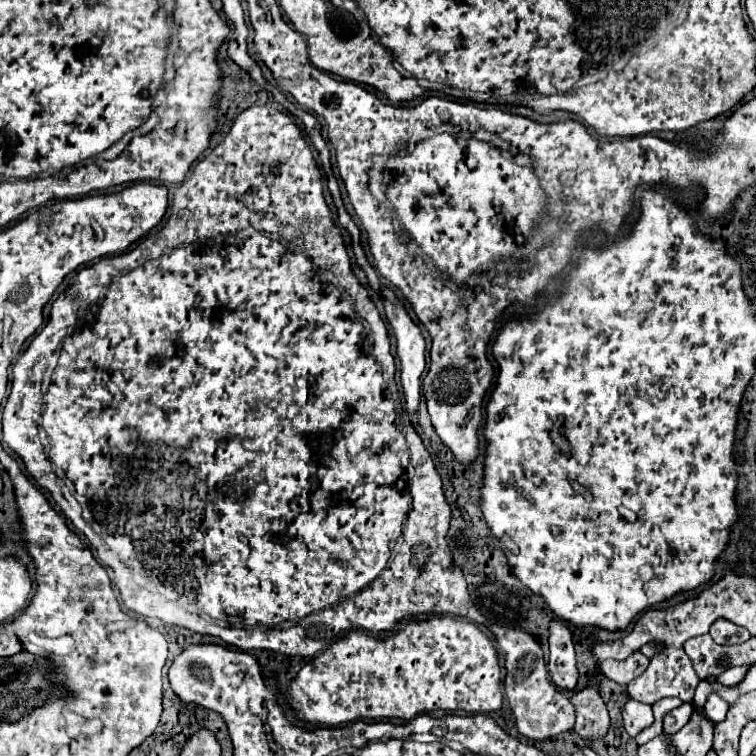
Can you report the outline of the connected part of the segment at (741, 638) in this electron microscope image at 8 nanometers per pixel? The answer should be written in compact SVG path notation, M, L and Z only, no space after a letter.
M717 619L713 625L711 625L711 635L717 635L717 643L719 645L739 645L739 643L745 643L747 639L751 639L751 633L731 621L725 621L725 619Z

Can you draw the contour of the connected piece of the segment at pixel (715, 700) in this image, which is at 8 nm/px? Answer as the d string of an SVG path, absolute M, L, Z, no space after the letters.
M709 695L707 697L707 703L705 703L705 713L713 719L713 721L719 721L719 719L723 719L725 717L725 713L727 713L727 703L719 697L719 695Z

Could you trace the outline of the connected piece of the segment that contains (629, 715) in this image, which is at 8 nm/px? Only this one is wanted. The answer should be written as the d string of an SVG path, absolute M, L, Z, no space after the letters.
M631 698L623 707L623 723L629 735L637 735L639 731L653 724L653 722L648 722L647 705Z

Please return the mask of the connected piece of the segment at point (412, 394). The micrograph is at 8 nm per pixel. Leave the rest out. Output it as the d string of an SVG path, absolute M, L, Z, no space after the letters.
M393 301L391 307L387 305L385 313L397 339L397 357L401 361L401 383L405 389L407 411L417 413L421 397L419 377L425 369L425 339L401 301Z

